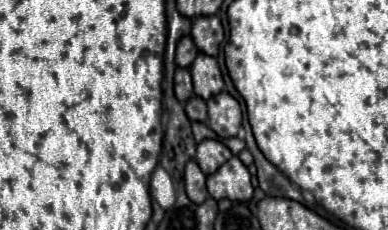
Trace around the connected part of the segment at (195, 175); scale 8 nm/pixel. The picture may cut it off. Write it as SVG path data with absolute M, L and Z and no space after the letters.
M191 160L185 168L185 190L191 202L201 204L207 200L207 176L201 172L201 168Z

